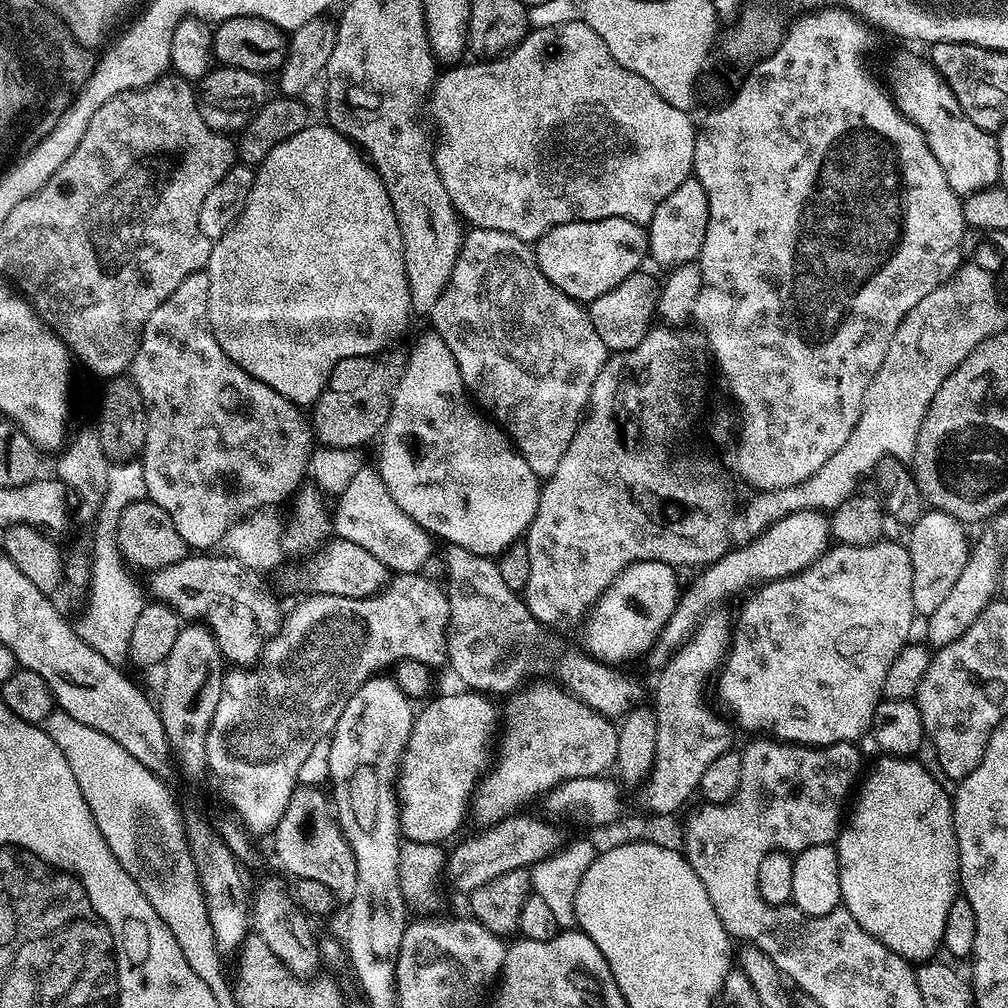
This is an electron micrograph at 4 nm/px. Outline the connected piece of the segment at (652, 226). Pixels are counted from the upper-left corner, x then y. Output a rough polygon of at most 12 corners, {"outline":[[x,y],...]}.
{"outline":[[690,178],[654,210],[648,256],[664,270],[699,261],[708,225]]}

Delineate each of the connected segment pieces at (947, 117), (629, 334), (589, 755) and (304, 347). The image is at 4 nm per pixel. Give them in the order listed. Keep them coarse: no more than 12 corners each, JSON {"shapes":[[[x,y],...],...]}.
{"shapes":[[[898,53],[886,84],[957,194],[999,181],[996,136],[944,105],[925,57]],[[645,270],[587,305],[598,338],[634,350],[657,315],[662,287]],[[559,683],[511,693],[474,792],[503,820],[615,765],[617,725]],[[309,123],[212,245],[208,321],[312,406],[413,315],[361,149]]]}

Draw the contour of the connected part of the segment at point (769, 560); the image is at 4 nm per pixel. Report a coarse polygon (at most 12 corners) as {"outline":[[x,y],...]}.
{"outline":[[807,508],[733,547],[681,591],[646,661],[653,670],[726,596],[785,580],[830,547]]}

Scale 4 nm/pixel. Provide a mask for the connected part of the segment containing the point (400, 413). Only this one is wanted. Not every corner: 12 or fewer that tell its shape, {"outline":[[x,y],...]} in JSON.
{"outline":[[435,330],[378,437],[394,502],[496,558],[541,477]]}

